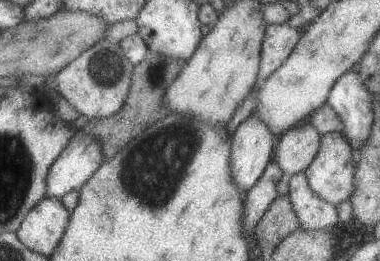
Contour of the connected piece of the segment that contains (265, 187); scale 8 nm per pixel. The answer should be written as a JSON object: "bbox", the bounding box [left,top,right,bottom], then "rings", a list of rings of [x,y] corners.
{"bbox":[244,160,285,236],"rings":[[[275,160],[259,184],[248,192],[244,224],[250,235],[256,236],[255,230],[271,210],[275,200],[279,198],[279,182],[283,180],[285,174]]]}

